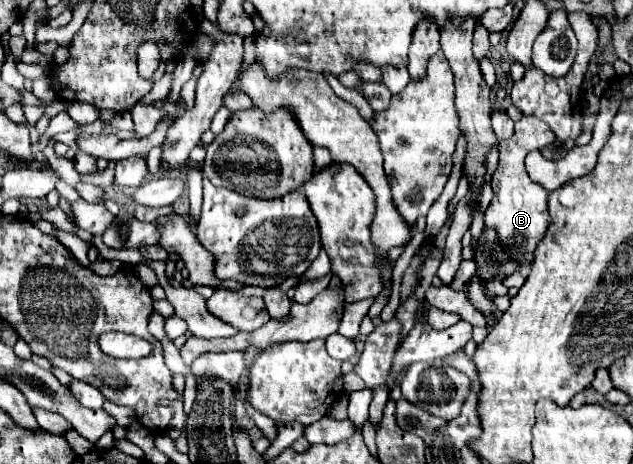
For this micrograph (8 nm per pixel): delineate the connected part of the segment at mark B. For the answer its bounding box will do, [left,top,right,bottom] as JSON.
[484,116,556,266]

